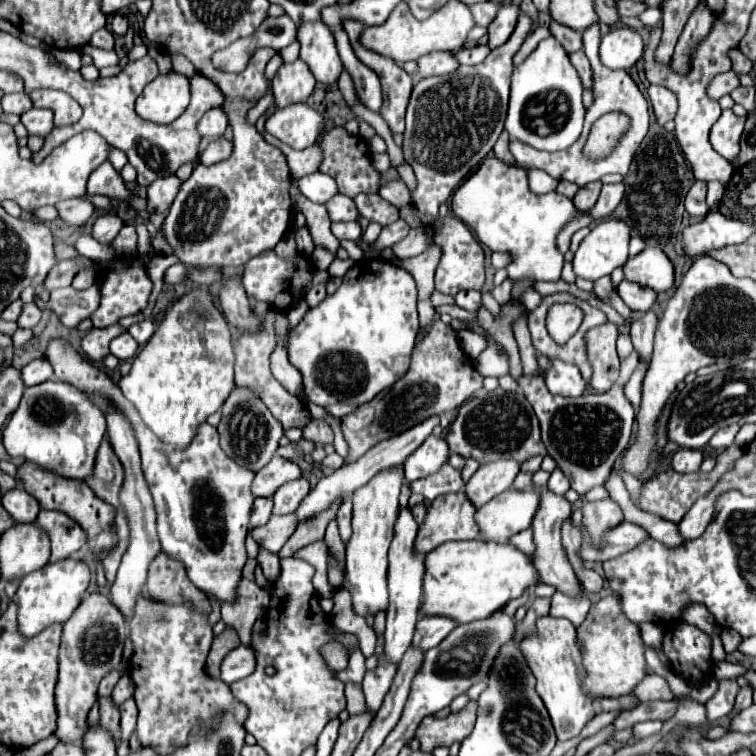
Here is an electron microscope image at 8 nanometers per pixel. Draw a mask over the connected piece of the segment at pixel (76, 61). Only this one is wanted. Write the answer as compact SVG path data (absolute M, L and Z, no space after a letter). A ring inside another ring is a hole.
M53 49L51 55L57 59L57 61L63 61L69 69L75 69L79 71L81 69L81 55L77 51L63 51L63 49Z

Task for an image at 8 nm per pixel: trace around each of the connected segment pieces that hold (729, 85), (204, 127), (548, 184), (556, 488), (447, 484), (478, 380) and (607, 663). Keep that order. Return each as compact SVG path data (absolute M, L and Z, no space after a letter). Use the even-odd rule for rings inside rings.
M727 71L727 73L721 73L719 77L715 77L709 85L709 97L713 99L719 99L727 93L731 93L735 87L739 87L739 77L733 73L733 71Z
M215 107L215 109L209 109L203 119L199 121L197 125L201 137L209 137L209 139L215 139L215 137L221 137L227 129L227 115L223 113L223 107Z
M529 169L529 187L533 193L549 193L553 191L553 177L549 173L543 173L541 169Z
M555 469L555 471L551 473L547 485L549 485L549 489L551 489L553 493L557 493L557 495L565 495L565 491L569 489L569 481L567 481L567 477L565 477L559 469Z
M445 463L437 473L425 477L425 479L419 479L419 481L413 481L411 483L411 491L413 493L421 493L425 499L433 501L435 497L439 495L445 495L445 493L457 493L463 489L463 479L461 479L461 471L453 469L449 463Z
M435 321L425 333L419 337L409 371L389 389L379 393L367 405L361 405L355 413L341 419L341 429L345 441L349 445L349 453L345 457L347 463L355 463L361 455L365 455L379 441L399 435L413 425L425 421L433 415L443 415L455 411L467 399L471 399L483 387L483 375L473 367L473 359L467 357L459 345L457 331L443 321Z
M615 593L591 603L587 619L577 629L577 645L585 667L583 691L591 693L595 699L629 695L633 687L647 675L645 647L639 635L639 627L623 615L619 597Z

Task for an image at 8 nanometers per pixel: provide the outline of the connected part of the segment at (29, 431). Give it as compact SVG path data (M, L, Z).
M45 381L25 389L17 411L3 429L3 445L11 457L37 463L55 475L85 481L95 467L95 455L105 429L103 413L87 401L83 391L69 383Z

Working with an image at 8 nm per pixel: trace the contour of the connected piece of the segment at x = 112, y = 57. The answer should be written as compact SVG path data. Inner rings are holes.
M83 45L83 51L89 53L89 55L93 57L93 65L95 65L97 69L101 69L101 67L109 67L109 65L117 65L117 61L119 61L119 57L117 57L115 51L93 49L91 45Z

